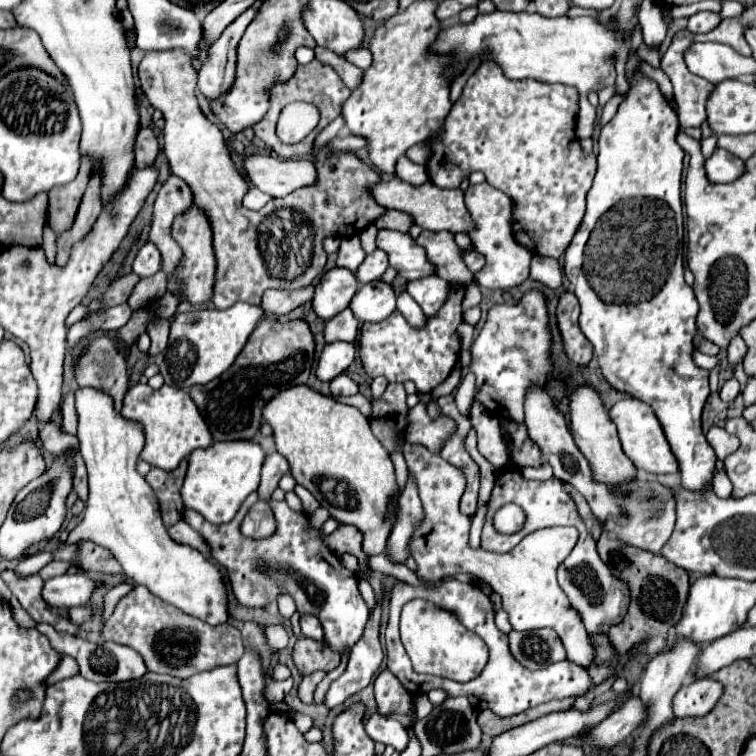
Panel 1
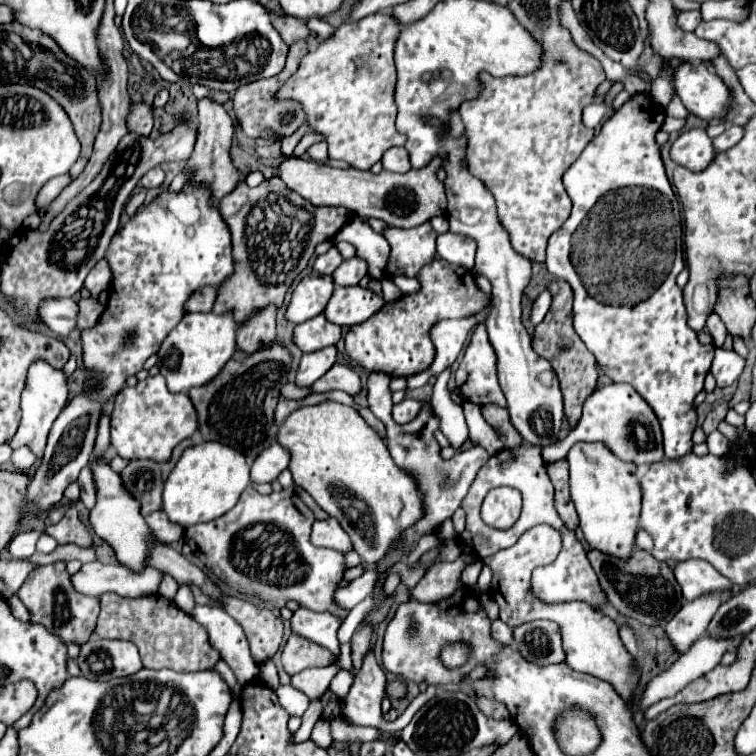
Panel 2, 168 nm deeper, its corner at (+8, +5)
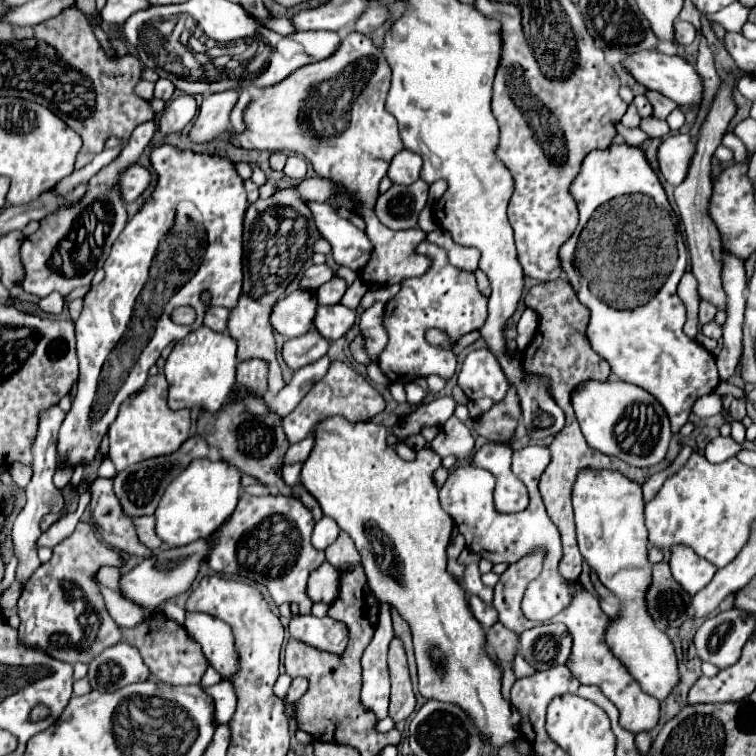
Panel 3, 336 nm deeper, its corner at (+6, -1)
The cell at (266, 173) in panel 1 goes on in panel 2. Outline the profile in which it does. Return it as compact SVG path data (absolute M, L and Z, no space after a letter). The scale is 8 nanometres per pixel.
M289 157L279 165L279 177L287 187L313 205L345 207L357 217L375 217L391 227L417 227L435 215L443 215L443 205L447 205L443 183L435 177L439 165L439 159L435 159L427 167L411 169L403 175L391 171L373 175L371 171L335 169L329 165L313 165L311 161L303 161L299 157Z

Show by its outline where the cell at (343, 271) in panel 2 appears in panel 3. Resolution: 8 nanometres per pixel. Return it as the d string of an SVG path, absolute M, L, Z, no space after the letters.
M333 277L329 283L321 285L317 291L315 291L315 297L321 305L333 305L333 303L339 303L341 297L345 295L347 291L347 283L341 279L341 277Z

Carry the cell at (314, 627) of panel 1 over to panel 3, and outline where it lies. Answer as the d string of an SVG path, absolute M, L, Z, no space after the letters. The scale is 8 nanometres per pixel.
M297 615L289 623L289 633L293 639L333 655L343 655L349 643L347 625L331 617L319 619L315 615Z

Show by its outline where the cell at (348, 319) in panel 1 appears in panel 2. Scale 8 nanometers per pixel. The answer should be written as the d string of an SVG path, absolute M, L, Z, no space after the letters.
M323 315L299 323L293 329L293 341L303 353L311 353L335 345L339 339L341 339L341 327L331 325Z

